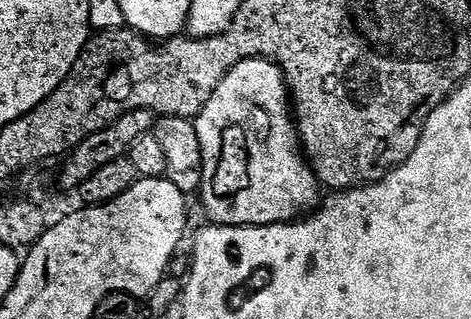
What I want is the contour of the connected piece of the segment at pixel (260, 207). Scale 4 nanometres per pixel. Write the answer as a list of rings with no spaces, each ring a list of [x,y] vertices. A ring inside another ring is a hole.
[[[241,59],[225,71],[223,81],[216,86],[216,92],[208,98],[208,104],[200,110],[194,124],[203,158],[208,161],[216,159],[212,187],[204,191],[204,207],[216,218],[213,220],[217,224],[225,227],[265,227],[275,223],[290,223],[317,206],[316,198],[322,192],[322,187],[302,154],[298,128],[290,110],[288,81],[279,65],[271,59]],[[267,167],[272,167],[272,187],[243,187],[240,184],[240,174],[260,175]]]

